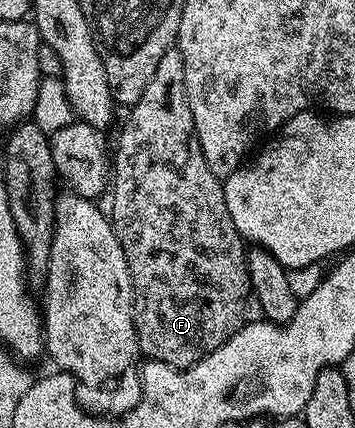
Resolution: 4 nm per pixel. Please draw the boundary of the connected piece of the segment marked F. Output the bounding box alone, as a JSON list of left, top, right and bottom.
[109,47,251,369]

